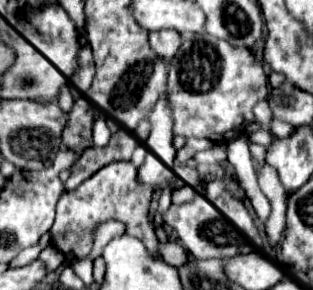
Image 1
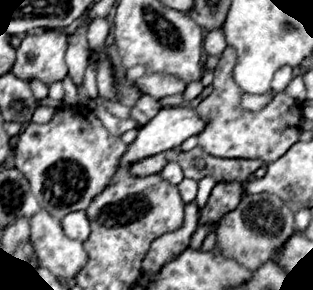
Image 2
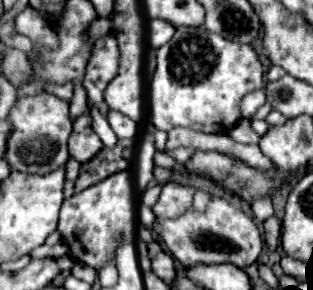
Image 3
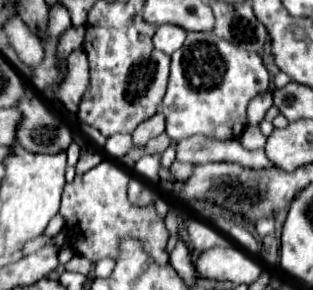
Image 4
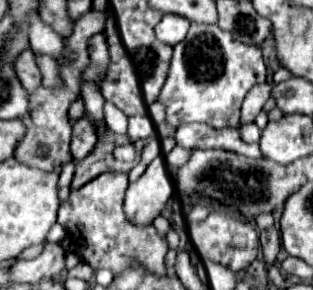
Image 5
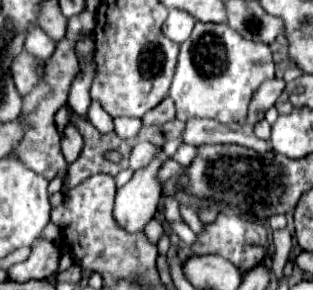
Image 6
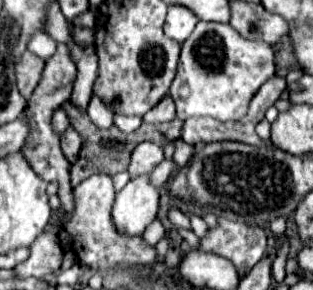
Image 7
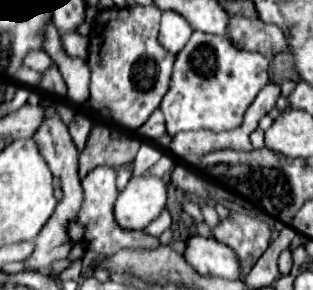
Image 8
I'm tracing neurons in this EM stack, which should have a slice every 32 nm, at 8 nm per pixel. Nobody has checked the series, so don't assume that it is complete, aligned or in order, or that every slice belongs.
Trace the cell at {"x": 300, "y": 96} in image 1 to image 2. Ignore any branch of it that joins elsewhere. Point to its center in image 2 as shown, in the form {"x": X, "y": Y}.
{"x": 15, "y": 96}

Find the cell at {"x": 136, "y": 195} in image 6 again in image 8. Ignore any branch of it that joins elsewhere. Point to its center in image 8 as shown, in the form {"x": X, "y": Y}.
{"x": 142, "y": 200}

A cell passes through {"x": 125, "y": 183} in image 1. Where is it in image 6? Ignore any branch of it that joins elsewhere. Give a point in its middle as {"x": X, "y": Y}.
{"x": 87, "y": 217}

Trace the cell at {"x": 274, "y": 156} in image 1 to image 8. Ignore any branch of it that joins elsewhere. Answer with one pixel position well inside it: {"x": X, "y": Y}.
{"x": 294, "y": 135}

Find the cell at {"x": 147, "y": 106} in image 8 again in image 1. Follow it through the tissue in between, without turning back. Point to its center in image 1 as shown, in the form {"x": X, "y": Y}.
{"x": 128, "y": 79}

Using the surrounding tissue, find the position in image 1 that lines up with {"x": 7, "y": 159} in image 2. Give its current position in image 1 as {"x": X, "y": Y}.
{"x": 264, "y": 50}

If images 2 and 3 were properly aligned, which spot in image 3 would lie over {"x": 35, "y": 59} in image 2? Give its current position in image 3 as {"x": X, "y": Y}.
{"x": 297, "y": 143}

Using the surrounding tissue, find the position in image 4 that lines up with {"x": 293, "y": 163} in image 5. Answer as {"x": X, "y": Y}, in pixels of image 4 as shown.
{"x": 300, "y": 165}

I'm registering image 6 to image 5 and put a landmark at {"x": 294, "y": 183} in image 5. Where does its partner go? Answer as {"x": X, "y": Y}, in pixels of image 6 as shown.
{"x": 305, "y": 180}

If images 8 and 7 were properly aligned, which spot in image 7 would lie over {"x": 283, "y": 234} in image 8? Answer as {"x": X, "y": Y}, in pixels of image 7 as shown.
{"x": 278, "y": 243}

